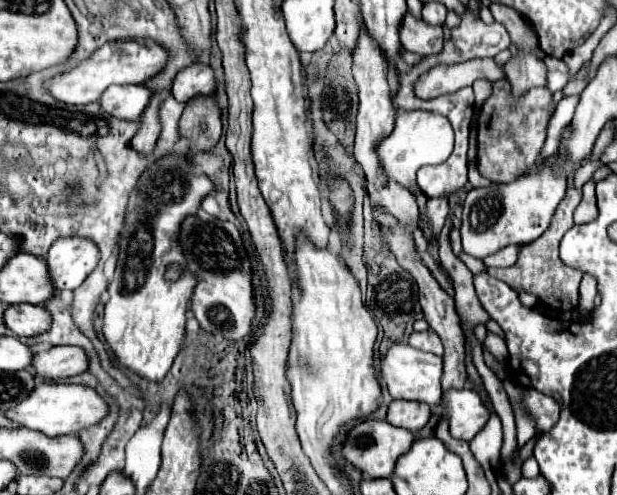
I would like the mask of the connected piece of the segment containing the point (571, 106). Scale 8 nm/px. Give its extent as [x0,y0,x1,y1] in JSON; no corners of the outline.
[539,95,579,161]

